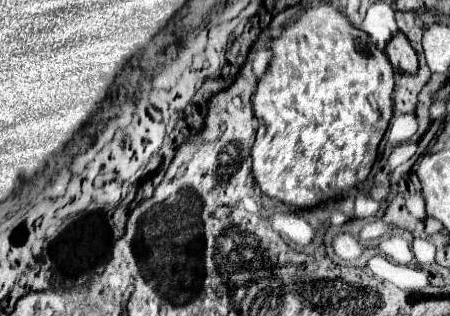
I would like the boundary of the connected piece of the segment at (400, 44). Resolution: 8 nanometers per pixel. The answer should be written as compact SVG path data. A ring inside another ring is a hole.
M397 32L389 40L385 54L397 72L415 72L417 70L417 52L413 50L413 46L409 44L409 40L403 32Z

